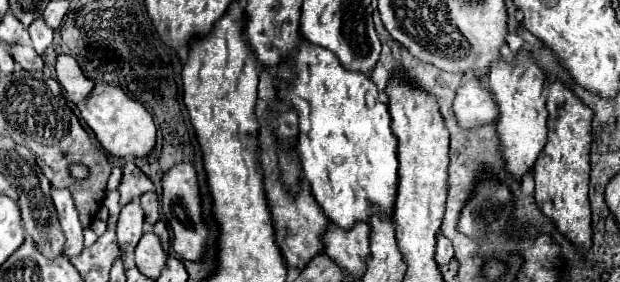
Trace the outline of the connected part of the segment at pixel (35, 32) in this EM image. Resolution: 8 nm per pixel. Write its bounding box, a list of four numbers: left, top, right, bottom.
[28,18,54,54]

